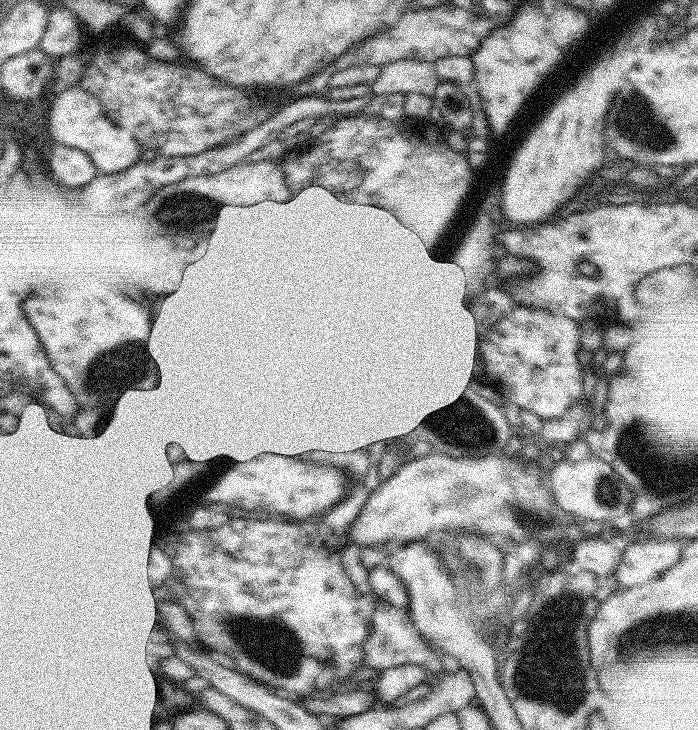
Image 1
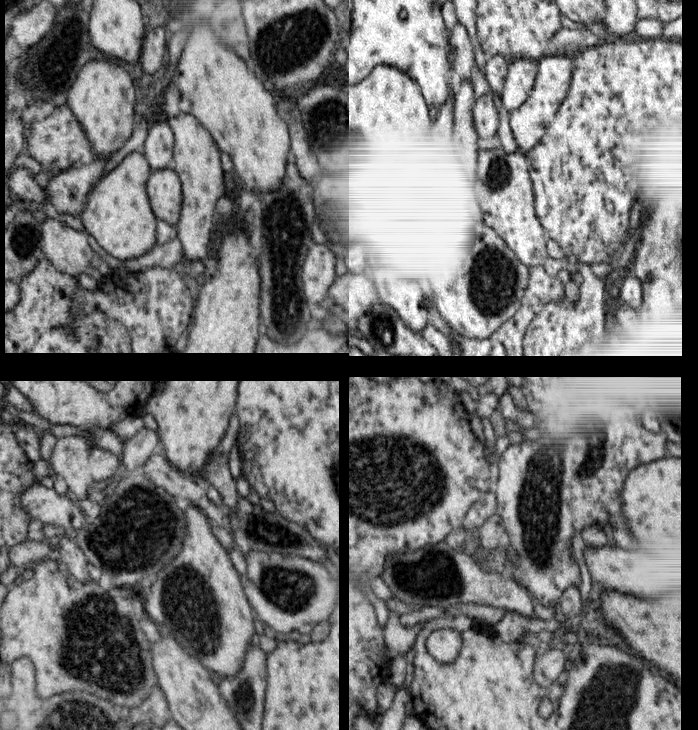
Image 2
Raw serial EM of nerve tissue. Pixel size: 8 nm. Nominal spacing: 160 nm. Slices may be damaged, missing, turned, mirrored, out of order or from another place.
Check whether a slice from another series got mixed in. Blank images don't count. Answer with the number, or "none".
none

